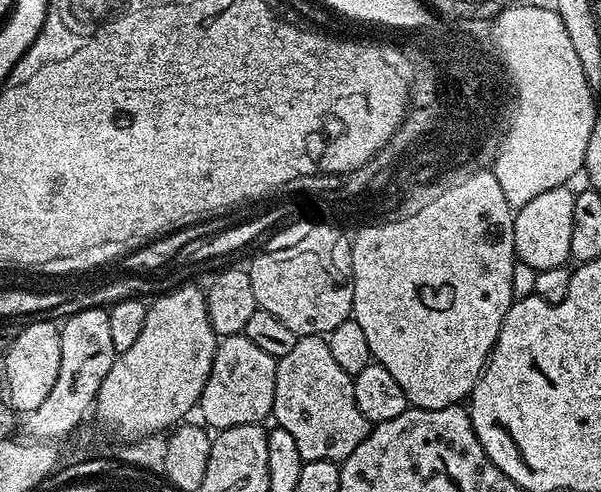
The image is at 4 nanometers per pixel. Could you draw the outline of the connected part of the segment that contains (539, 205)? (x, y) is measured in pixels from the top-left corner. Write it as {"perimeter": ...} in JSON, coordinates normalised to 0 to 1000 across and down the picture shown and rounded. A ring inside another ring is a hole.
{"perimeter":[[[948,378],[913,384],[913,392],[899,392],[887,400],[880,417],[855,431],[857,522],[865,537],[880,541],[892,555],[935,543],[950,526],[953,490],[953,417],[958,390]]]}

